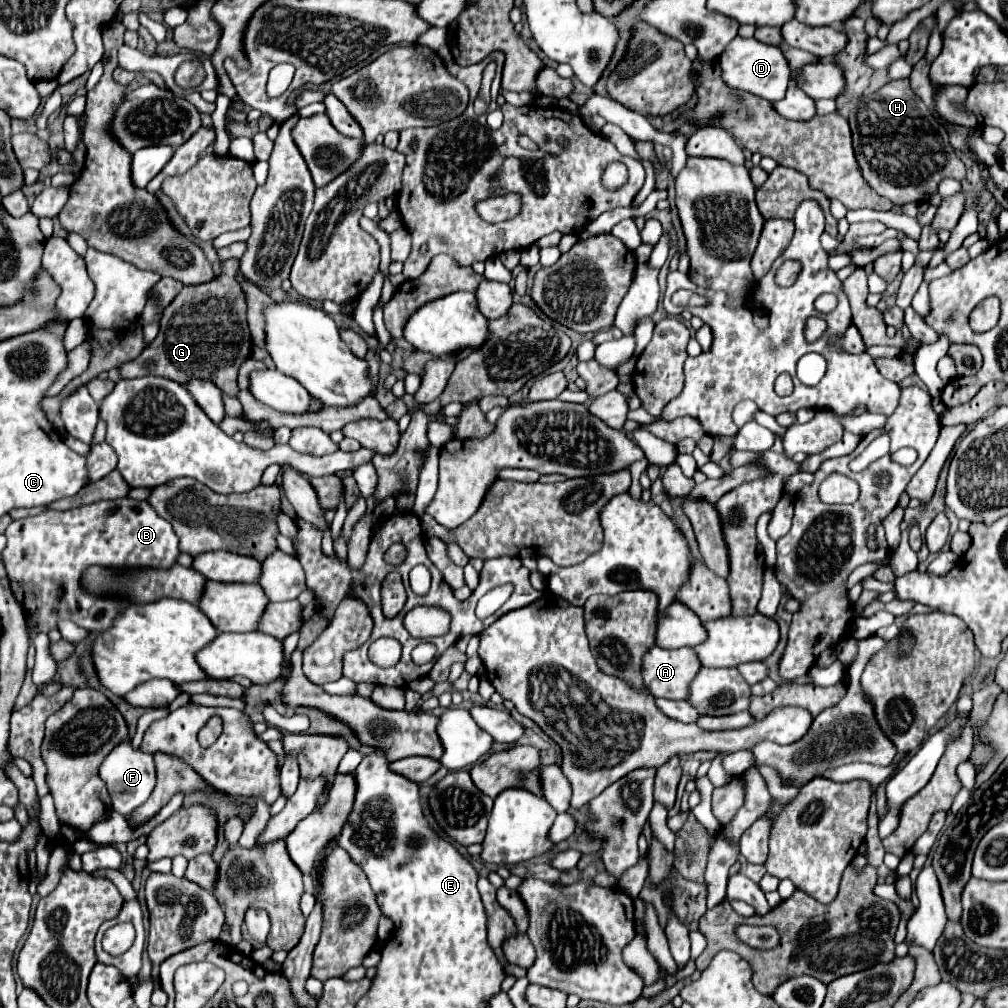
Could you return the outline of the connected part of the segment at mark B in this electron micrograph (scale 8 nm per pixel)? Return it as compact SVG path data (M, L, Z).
M120 498L120 500L104 500L104 502L94 502L82 508L72 508L66 512L56 512L56 510L46 510L38 516L14 520L6 528L6 538L8 546L2 552L8 578L12 588L16 590L18 604L26 610L26 614L32 620L30 628L30 638L34 638L38 632L48 632L52 628L58 628L58 620L66 618L78 624L80 628L88 632L102 632L110 628L114 616L118 616L128 604L122 604L118 600L102 600L86 594L80 588L80 578L84 572L84 566L90 564L104 564L104 566L162 566L170 568L176 564L178 558L178 536L172 530L172 524L164 518L160 518L154 508L146 500L130 500L130 498Z

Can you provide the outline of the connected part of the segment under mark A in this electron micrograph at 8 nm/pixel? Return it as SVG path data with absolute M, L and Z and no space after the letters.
M654 646L648 650L642 658L642 682L644 688L654 696L654 698L668 698L668 700L684 700L686 698L686 688L690 686L690 680L694 680L698 668L698 658L694 656L692 648L678 648L678 650L664 650Z

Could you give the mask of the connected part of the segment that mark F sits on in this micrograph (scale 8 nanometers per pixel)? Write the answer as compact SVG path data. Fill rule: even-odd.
M130 740L120 742L110 756L106 756L98 768L100 778L106 782L108 792L110 792L110 800L112 800L112 808L118 810L118 814L126 816L130 814L134 808L142 806L148 796L152 794L154 786L156 786L156 768L154 768L154 758L146 752L142 752L140 748L132 748Z

